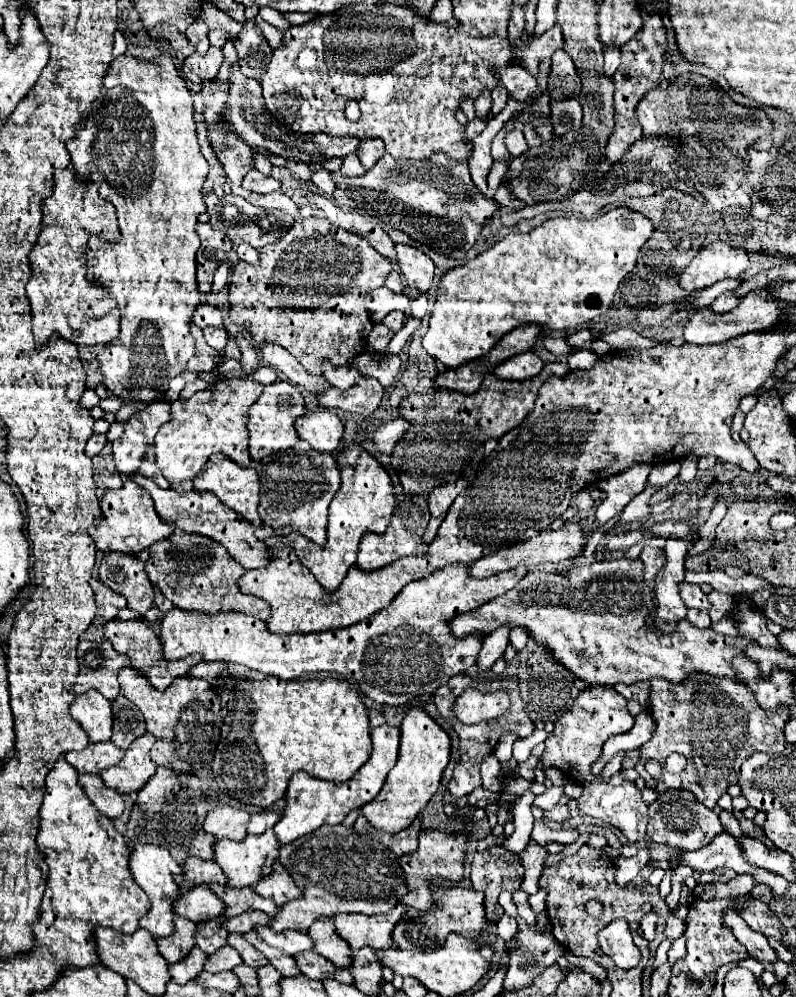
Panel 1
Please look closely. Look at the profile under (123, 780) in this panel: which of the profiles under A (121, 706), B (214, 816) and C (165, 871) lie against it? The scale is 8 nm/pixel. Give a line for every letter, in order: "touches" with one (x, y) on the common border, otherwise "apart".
A: touches (134, 739)
B: apart
C: apart

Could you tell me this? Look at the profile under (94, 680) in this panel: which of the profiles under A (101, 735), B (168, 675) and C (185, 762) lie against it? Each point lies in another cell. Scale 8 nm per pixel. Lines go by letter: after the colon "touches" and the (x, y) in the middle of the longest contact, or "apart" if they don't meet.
A: touches (97, 691)
B: touches (117, 651)
C: touches (118, 679)

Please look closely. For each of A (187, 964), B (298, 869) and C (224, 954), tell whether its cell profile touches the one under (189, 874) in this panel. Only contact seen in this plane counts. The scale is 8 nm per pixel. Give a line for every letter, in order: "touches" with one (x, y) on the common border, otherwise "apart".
A: apart
B: apart
C: apart

